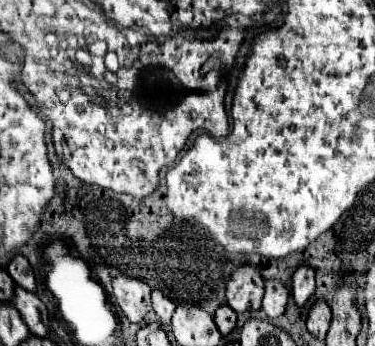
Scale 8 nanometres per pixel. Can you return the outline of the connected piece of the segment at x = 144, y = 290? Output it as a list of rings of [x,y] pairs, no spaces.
[[[117,276],[113,280],[113,296],[129,322],[143,326],[147,320],[151,320],[151,288],[145,282],[137,278]]]

